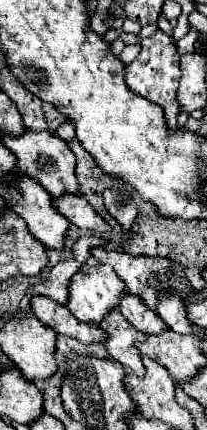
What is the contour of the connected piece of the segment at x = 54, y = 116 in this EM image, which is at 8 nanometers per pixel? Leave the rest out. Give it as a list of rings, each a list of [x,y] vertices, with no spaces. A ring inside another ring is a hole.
[[[45,103],[45,107],[41,107],[41,111],[43,111],[45,121],[47,121],[47,125],[49,125],[49,129],[51,129],[51,131],[55,131],[61,123],[65,123],[65,117],[63,117],[63,115],[53,107],[53,105]]]

